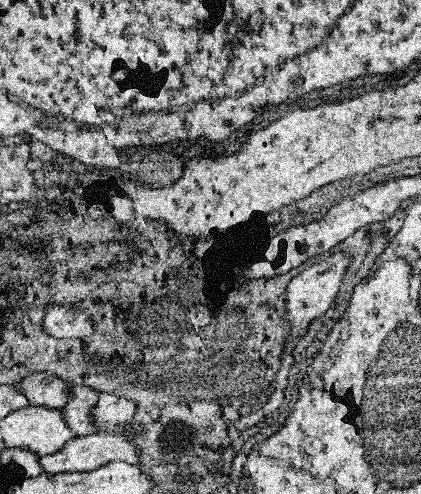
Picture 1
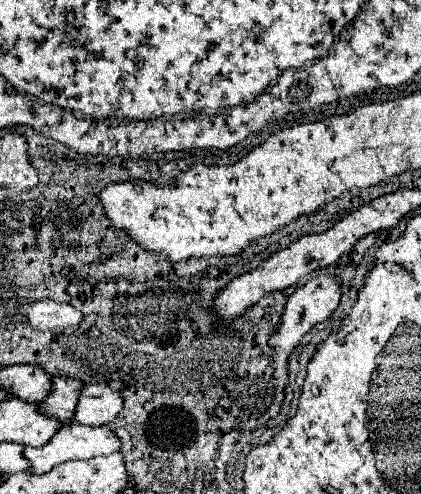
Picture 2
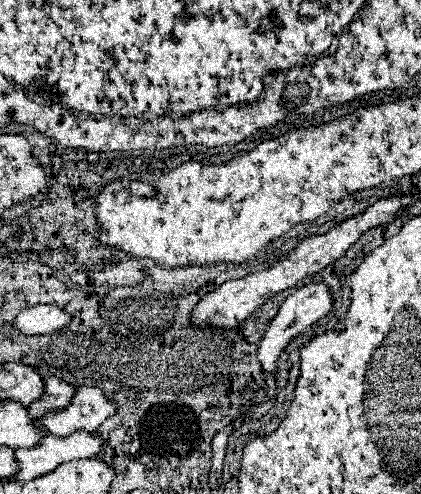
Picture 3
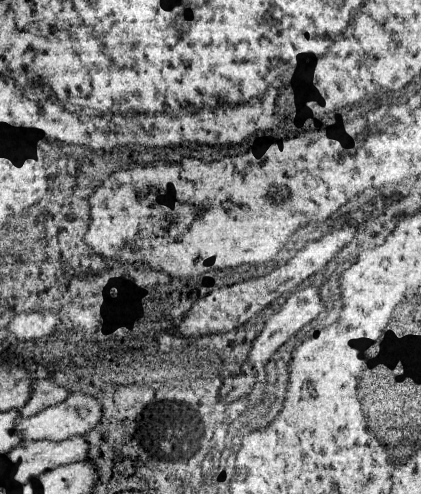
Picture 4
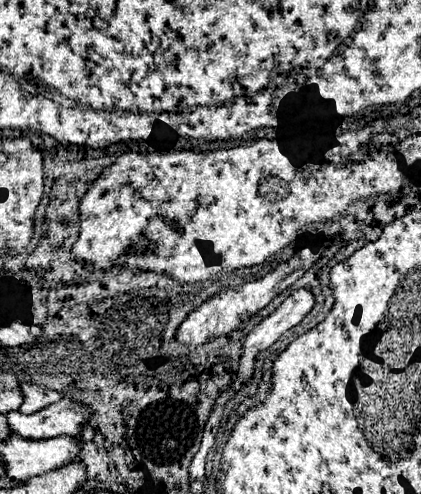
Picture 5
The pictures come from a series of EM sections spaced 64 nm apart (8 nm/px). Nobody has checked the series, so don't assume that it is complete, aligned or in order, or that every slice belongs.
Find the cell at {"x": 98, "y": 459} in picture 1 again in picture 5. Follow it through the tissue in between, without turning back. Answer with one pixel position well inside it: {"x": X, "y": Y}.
{"x": 23, "y": 460}

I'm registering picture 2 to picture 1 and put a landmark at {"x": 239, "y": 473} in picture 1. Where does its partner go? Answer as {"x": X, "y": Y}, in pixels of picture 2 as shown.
{"x": 233, "y": 463}

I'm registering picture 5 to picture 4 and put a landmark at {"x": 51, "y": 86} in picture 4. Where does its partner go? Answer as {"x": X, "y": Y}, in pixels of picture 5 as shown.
{"x": 50, "y": 81}

